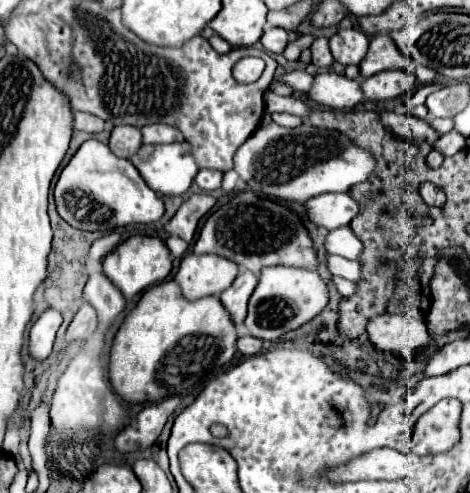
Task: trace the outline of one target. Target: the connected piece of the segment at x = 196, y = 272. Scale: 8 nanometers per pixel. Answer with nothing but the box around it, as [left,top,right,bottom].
[176,254,238,298]

